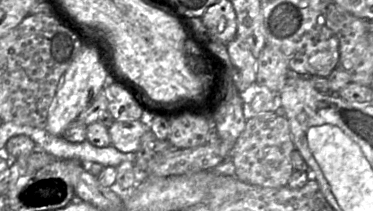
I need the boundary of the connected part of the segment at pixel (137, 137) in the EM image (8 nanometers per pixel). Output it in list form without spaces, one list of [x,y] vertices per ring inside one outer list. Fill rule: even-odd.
[[[143,116],[139,120],[114,121],[108,128],[111,145],[120,152],[135,154],[139,148],[142,135],[148,127],[148,119]]]

